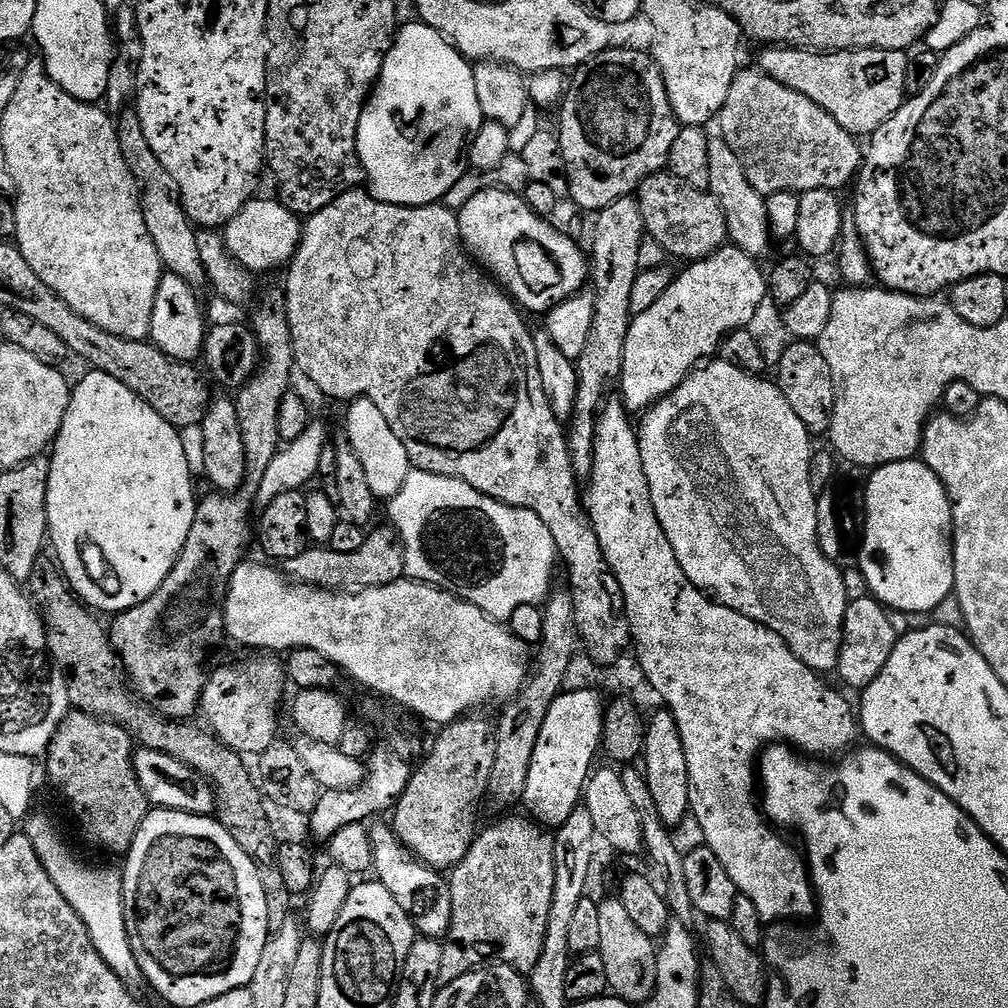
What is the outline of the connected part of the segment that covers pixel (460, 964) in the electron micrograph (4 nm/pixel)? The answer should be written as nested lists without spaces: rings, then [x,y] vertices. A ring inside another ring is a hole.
[[[531,818],[524,820],[508,820],[505,824],[496,824],[493,828],[488,828],[477,835],[476,841],[470,846],[466,858],[456,864],[450,872],[450,894],[452,895],[452,925],[448,928],[448,934],[443,941],[442,950],[442,974],[441,981],[457,980],[479,967],[482,960],[480,956],[496,956],[499,963],[508,964],[515,972],[521,974],[531,974],[534,966],[538,966],[538,960],[542,958],[542,946],[546,942],[546,928],[550,922],[550,908],[554,902],[554,846],[556,845],[553,833],[545,827],[541,827]]]

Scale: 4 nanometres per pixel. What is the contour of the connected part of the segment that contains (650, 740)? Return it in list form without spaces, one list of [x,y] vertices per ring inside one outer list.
[[[659,710],[647,721],[644,729],[644,750],[642,771],[654,794],[658,814],[662,822],[671,830],[678,829],[680,823],[690,816],[690,769],[686,767],[686,750],[682,750],[682,734],[678,732],[678,722],[674,722],[671,712]]]

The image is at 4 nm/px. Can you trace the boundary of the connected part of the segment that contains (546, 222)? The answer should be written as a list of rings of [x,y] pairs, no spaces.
[[[487,188],[482,190],[482,194],[474,194],[474,198],[470,198],[470,202],[458,210],[458,215],[460,238],[464,241],[465,249],[491,273],[496,283],[507,291],[525,313],[547,314],[563,300],[581,291],[587,285],[584,283],[589,283],[590,260],[585,249],[583,252],[566,233],[559,232],[551,219],[537,214],[525,202],[523,195],[509,192],[507,188]]]

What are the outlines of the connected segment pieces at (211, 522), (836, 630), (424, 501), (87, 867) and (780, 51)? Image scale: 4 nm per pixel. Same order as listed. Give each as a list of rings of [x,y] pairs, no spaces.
[[[247,491],[231,494],[211,494],[196,505],[196,517],[190,526],[186,546],[170,570],[166,582],[146,602],[121,612],[110,624],[112,644],[128,673],[128,679],[139,699],[152,705],[164,716],[192,718],[197,715],[200,702],[204,699],[204,687],[208,684],[209,673],[204,672],[204,651],[225,639],[224,600],[228,597],[228,587],[238,566],[245,563],[244,551],[248,543],[253,543],[254,532],[248,529],[248,519],[252,516],[254,500]]]
[[[719,358],[693,368],[692,373],[665,400],[659,400],[643,413],[641,420],[644,421],[639,421],[642,470],[646,470],[646,482],[650,482],[650,498],[654,502],[654,514],[658,514],[658,522],[662,522],[662,530],[666,538],[670,538],[670,546],[674,546],[674,554],[691,584],[719,603],[725,604],[730,610],[746,614],[746,618],[774,630],[774,634],[784,639],[790,650],[794,650],[797,658],[806,662],[806,666],[821,674],[829,674],[828,672],[832,674],[839,666],[839,652],[843,644],[843,622],[850,594],[844,585],[844,576],[840,573],[841,565],[831,560],[820,548],[816,509],[818,494],[810,482],[813,437],[806,430],[806,426],[802,426],[798,414],[794,414],[790,402],[786,402],[780,385],[771,379],[763,380],[764,378],[760,374],[738,370],[738,366]]]
[[[409,471],[398,494],[387,501],[387,523],[395,528],[404,546],[404,570],[411,579],[460,597],[478,606],[490,619],[506,622],[518,606],[543,605],[553,591],[552,571],[558,568],[554,534],[546,530],[546,522],[529,508],[515,508],[498,502],[462,482],[458,478],[439,476],[433,472]]]
[[[32,814],[27,817],[26,834],[34,842],[34,850],[38,858],[46,866],[50,878],[70,906],[82,918],[98,954],[110,966],[112,970],[124,983],[129,986],[136,986],[141,983],[142,977],[138,958],[134,958],[134,950],[130,946],[130,938],[126,930],[126,918],[124,917],[124,877],[121,869],[103,868],[100,864],[87,864],[79,860],[70,849],[64,845],[64,836],[60,828],[48,816],[36,816]]]
[[[768,46],[761,52],[764,53],[760,56],[760,64],[758,63],[759,71],[782,82],[782,86],[790,86],[790,90],[798,90],[798,94],[806,94],[810,102],[822,106],[822,110],[826,110],[826,114],[830,114],[830,118],[834,118],[838,126],[842,126],[842,130],[846,130],[851,136],[871,137],[904,105],[908,56],[903,52],[877,48],[852,48],[848,52],[807,52],[804,48],[779,46]]]

